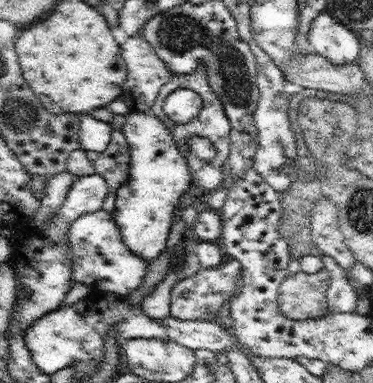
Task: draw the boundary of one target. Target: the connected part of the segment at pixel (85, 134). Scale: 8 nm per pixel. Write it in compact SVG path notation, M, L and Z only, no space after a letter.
M92 114L79 116L79 142L82 149L103 152L111 140L112 128L109 123L96 119Z

